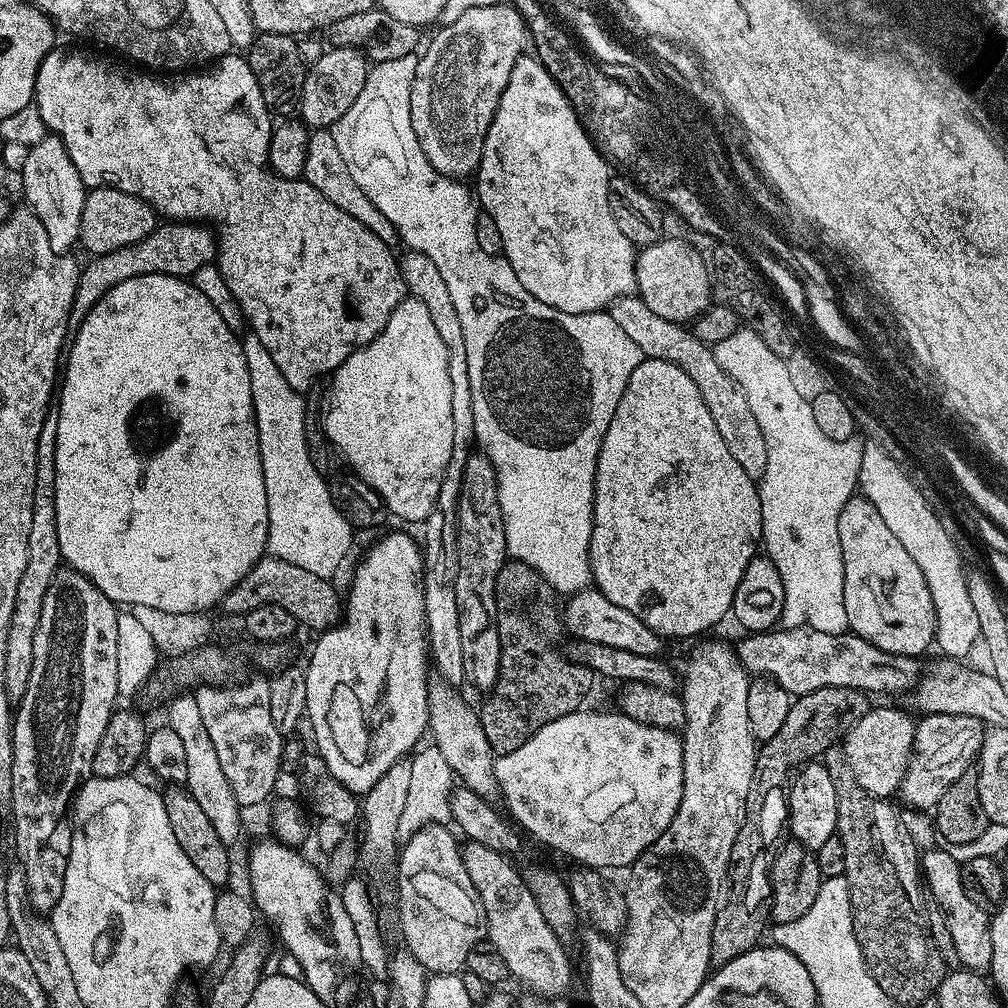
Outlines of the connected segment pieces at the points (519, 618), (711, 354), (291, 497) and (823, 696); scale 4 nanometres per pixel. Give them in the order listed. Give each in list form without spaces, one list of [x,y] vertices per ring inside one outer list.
[[[506,562],[502,570],[498,570],[495,619],[500,625],[500,673],[496,685],[487,693],[488,701],[478,708],[482,730],[493,753],[503,754],[518,750],[518,746],[522,746],[522,742],[530,739],[542,726],[577,711],[583,705],[580,703],[583,702],[584,695],[592,688],[594,674],[589,668],[578,666],[561,653],[560,657],[552,649],[556,627],[559,629],[562,624],[555,598],[557,599],[554,590],[530,566],[519,562]]]
[[[629,294],[613,300],[610,315],[618,326],[622,326],[622,330],[626,330],[630,342],[634,342],[634,346],[638,346],[647,359],[665,360],[688,375],[690,382],[697,387],[697,393],[702,394],[702,402],[706,402],[706,410],[710,410],[710,418],[714,418],[714,426],[718,434],[722,434],[722,442],[726,442],[730,454],[734,454],[734,462],[738,462],[748,476],[763,476],[766,470],[766,442],[762,438],[762,430],[758,430],[758,422],[754,414],[750,414],[750,404],[740,389],[724,373],[722,366],[718,366],[715,351],[683,323],[654,314],[654,310],[650,310],[639,295]]]
[[[254,335],[245,336],[242,340],[244,357],[250,370],[252,411],[256,414],[262,478],[266,482],[267,551],[279,560],[328,580],[339,570],[344,555],[351,550],[354,529],[334,506],[328,480],[320,477],[317,461],[308,452],[304,433],[306,401],[300,397],[303,395],[282,378],[282,370],[274,366],[274,358],[270,358],[262,342],[258,342]]]
[[[819,687],[818,690],[810,691],[806,695],[795,697],[781,729],[774,737],[765,741],[764,745],[770,750],[778,750],[778,758],[790,760],[793,768],[801,767],[817,759],[817,755],[829,746],[829,730],[838,727],[851,710],[853,717],[864,716],[872,706],[868,700],[869,697],[865,693],[846,687]]]

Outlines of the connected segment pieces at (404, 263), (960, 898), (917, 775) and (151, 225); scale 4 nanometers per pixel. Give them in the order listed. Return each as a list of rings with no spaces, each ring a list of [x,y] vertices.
[[[405,251],[405,256],[399,257],[400,273],[404,279],[405,289],[416,299],[426,302],[426,310],[430,310],[430,318],[434,318],[434,326],[438,326],[438,334],[442,342],[446,342],[448,351],[448,369],[450,370],[450,390],[452,391],[452,417],[454,418],[453,467],[462,470],[466,466],[470,453],[474,448],[476,431],[474,430],[474,410],[470,394],[470,374],[466,366],[466,342],[462,334],[462,322],[458,322],[458,314],[454,310],[454,302],[450,302],[450,292],[442,282],[442,276],[426,258],[426,254]]]
[[[940,848],[925,854],[922,876],[923,879],[924,876],[928,879],[928,888],[932,891],[933,898],[940,903],[941,910],[948,915],[948,936],[952,939],[953,946],[956,947],[956,956],[961,960],[960,964],[967,971],[980,974],[992,963],[990,916],[972,901],[971,894],[964,889],[966,880],[962,875],[961,865],[953,858],[951,851]]]
[[[933,712],[917,719],[912,734],[912,752],[907,767],[900,777],[898,796],[911,807],[924,810],[928,804],[935,805],[945,790],[951,789],[952,779],[956,776],[956,767],[968,748],[968,728],[966,720],[954,714]]]
[[[93,188],[84,197],[78,244],[81,249],[84,247],[89,252],[89,257],[105,256],[142,242],[142,238],[156,231],[157,227],[156,213],[136,196],[119,192],[117,188]]]

